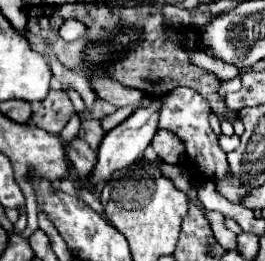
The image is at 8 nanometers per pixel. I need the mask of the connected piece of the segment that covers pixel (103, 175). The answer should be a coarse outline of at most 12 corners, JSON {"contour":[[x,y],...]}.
{"contour":[[162,101],[138,109],[104,137],[90,183],[142,157]]}

